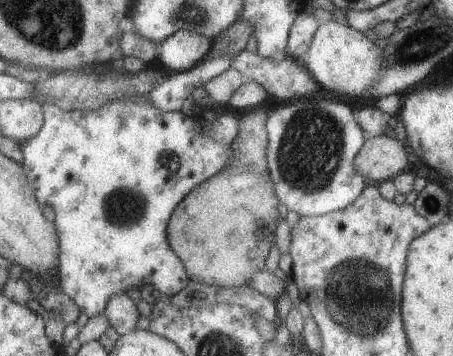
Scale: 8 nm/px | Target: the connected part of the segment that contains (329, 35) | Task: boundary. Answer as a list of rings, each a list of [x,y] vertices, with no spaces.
[[[337,21],[321,22],[314,34],[303,66],[315,80],[341,96],[371,97],[368,91],[379,82],[384,70],[384,50],[369,40],[365,33]]]

